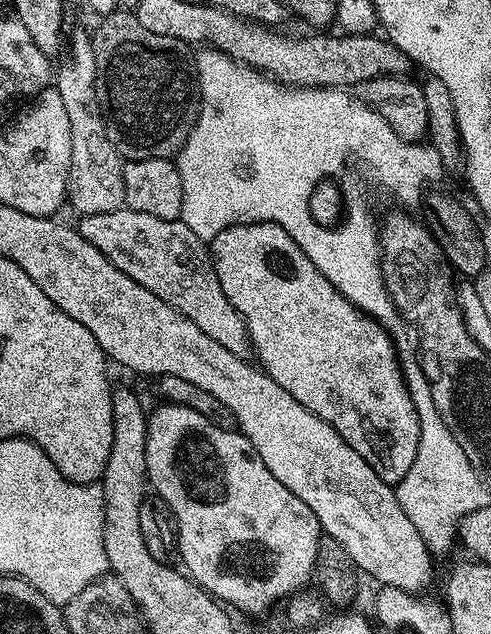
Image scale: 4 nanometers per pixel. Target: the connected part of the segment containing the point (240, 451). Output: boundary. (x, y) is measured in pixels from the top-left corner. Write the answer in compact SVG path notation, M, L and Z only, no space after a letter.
M162 402L160 406L154 411L152 408L147 415L149 421L147 449L145 450L147 453L147 473L149 474L147 483L160 499L167 501L167 505L175 517L179 559L180 562L185 562L183 567L189 578L196 581L204 591L209 592L214 599L222 604L228 605L230 608L238 607L239 610L246 611L249 615L261 615L268 607L275 606L280 599L285 601L298 594L304 588L301 586L313 579L315 553L323 534L315 513L311 513L311 509L307 509L307 505L303 505L303 501L299 501L299 497L295 497L295 493L291 493L291 489L287 489L287 485L275 481L271 469L267 469L267 465L263 465L263 457L259 457L259 453L255 453L251 441L247 436L241 434L240 430L225 431L217 422L208 419L203 413L195 413L195 409L187 409L166 402Z

